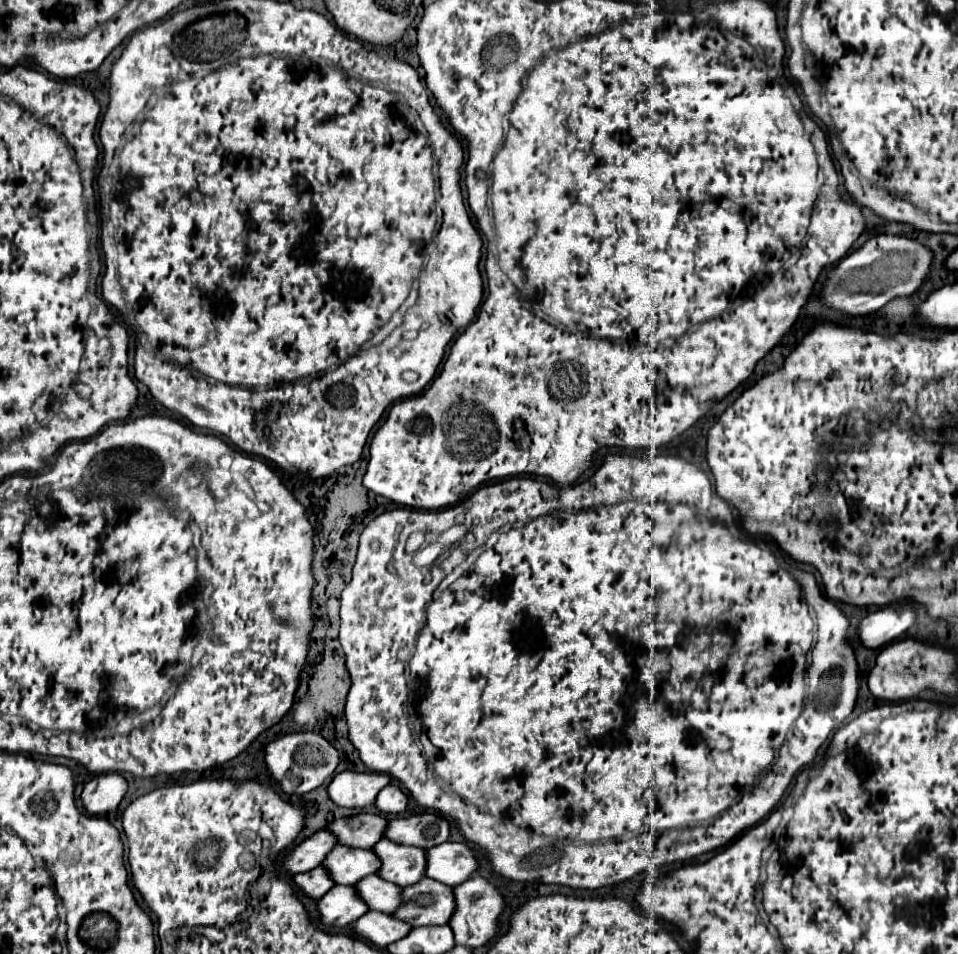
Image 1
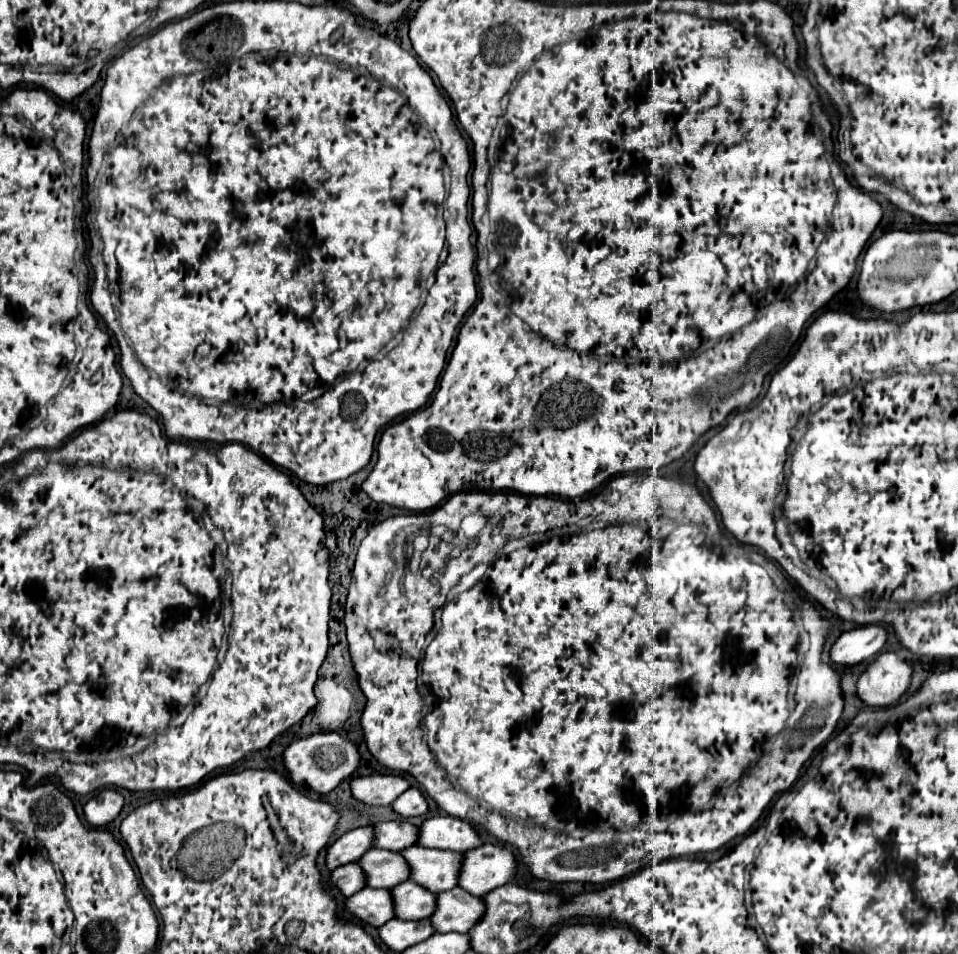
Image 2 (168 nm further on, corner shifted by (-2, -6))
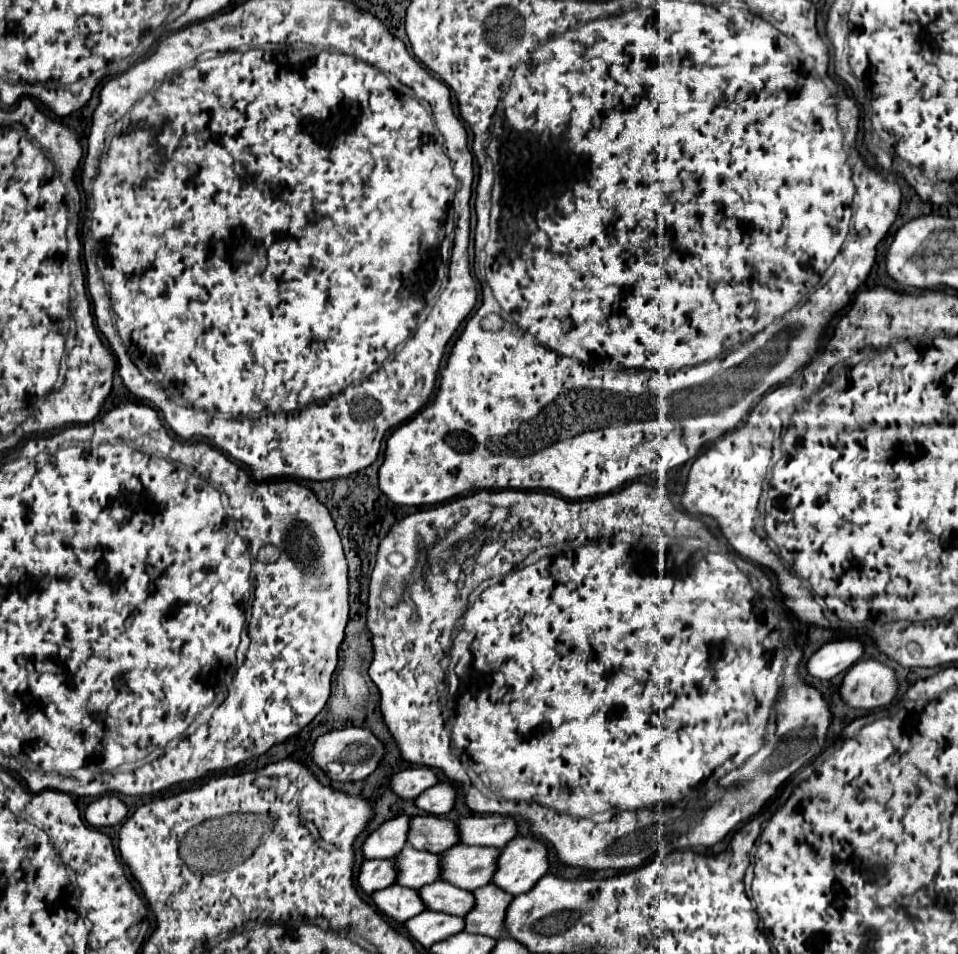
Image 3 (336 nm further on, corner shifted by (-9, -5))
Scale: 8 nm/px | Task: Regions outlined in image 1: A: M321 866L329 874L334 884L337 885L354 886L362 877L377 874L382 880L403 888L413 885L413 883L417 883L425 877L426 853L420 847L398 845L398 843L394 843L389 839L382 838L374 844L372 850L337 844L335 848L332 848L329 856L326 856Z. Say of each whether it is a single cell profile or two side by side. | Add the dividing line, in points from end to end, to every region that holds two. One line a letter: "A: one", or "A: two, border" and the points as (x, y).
A: two, border (371, 851), (380, 862), (377, 873)

